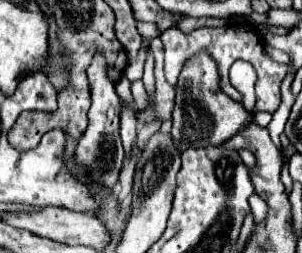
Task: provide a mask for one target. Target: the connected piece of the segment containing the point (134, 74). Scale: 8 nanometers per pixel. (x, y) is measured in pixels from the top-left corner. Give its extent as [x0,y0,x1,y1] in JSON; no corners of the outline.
[125,44,145,82]

